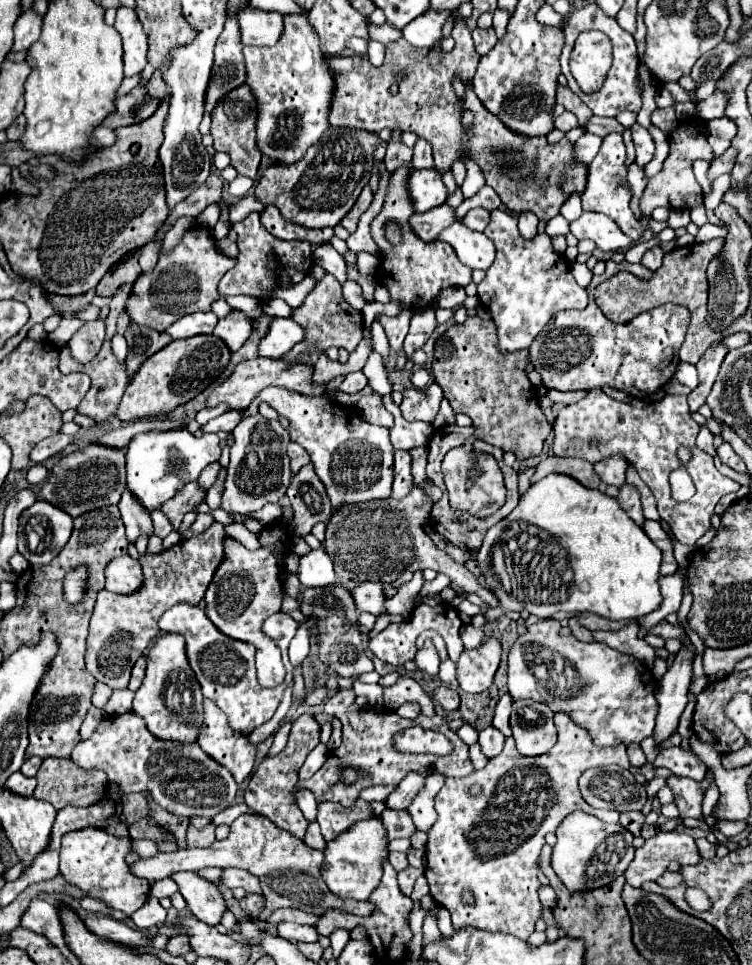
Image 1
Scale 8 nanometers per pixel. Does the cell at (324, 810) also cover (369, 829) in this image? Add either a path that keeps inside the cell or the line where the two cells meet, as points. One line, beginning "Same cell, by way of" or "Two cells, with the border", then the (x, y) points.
Two cells, with the border (327, 842), (334, 841), (338, 836), (341, 836), (344, 832), (350, 830), (350, 828), (352, 826), (355, 826), (358, 822), (369, 820), (375, 817)

